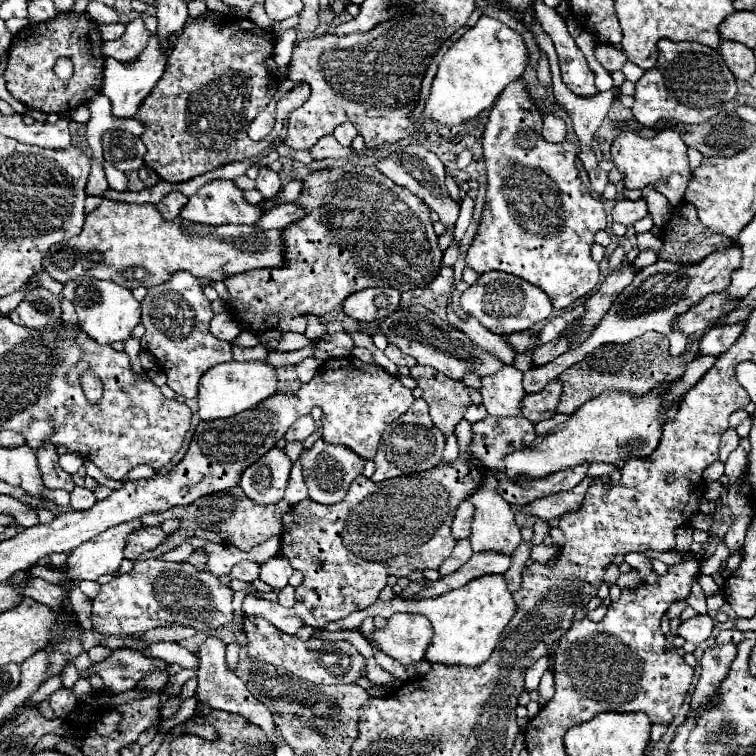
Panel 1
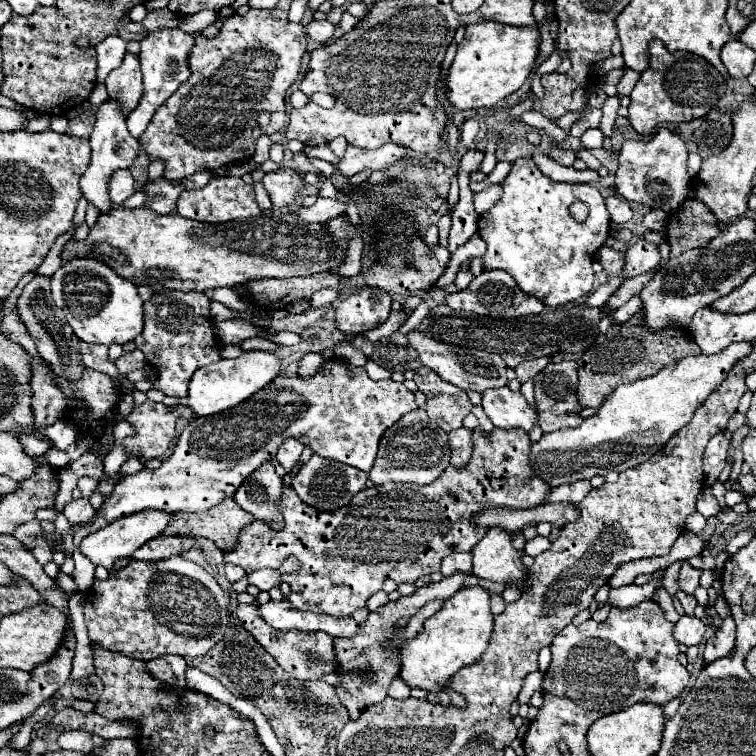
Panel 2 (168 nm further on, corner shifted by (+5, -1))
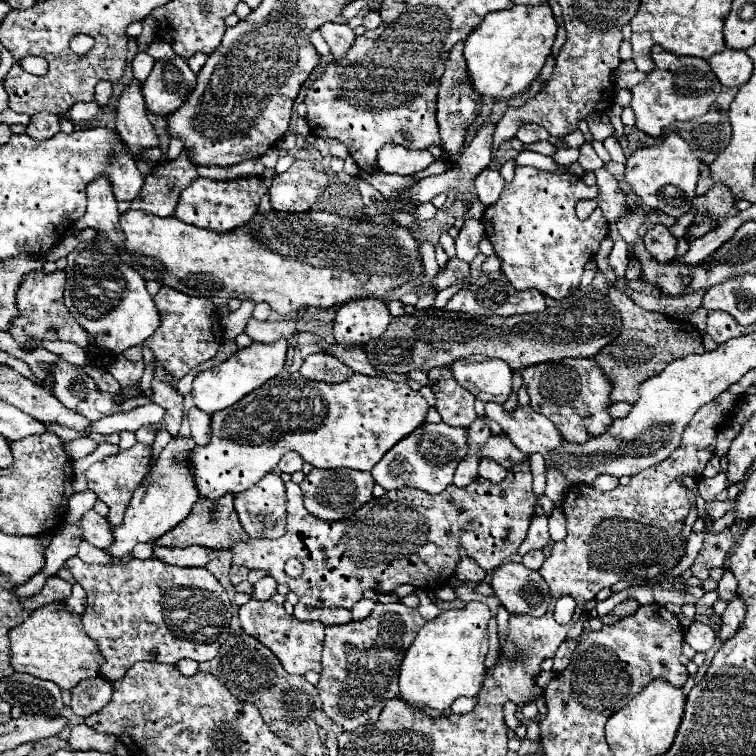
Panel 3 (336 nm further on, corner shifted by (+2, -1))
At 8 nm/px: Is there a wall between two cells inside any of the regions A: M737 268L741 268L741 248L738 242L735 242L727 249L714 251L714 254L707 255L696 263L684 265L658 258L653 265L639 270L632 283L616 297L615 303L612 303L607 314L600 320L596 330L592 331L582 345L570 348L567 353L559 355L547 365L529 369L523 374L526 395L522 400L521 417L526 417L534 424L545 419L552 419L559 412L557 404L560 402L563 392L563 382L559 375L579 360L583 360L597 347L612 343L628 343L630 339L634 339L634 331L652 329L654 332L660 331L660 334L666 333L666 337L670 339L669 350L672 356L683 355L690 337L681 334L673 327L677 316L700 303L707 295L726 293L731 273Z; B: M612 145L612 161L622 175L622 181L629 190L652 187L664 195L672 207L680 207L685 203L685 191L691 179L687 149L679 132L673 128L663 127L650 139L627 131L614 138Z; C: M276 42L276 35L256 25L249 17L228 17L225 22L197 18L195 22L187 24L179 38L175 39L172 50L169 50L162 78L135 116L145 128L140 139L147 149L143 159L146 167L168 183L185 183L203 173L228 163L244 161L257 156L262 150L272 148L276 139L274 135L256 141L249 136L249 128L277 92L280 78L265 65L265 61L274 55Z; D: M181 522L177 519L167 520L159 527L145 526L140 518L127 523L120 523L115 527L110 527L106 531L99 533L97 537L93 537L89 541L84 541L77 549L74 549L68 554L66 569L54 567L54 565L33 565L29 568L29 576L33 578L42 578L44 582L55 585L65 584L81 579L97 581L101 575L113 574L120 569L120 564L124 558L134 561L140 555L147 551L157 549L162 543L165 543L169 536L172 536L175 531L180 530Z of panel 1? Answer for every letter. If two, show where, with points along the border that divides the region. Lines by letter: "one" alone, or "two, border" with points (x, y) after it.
A: two, border (558, 376), (552, 378), (536, 392), (526, 394)
B: one
C: one
D: two, border (144, 526), (141, 526), (127, 538), (122, 551), (124, 557)

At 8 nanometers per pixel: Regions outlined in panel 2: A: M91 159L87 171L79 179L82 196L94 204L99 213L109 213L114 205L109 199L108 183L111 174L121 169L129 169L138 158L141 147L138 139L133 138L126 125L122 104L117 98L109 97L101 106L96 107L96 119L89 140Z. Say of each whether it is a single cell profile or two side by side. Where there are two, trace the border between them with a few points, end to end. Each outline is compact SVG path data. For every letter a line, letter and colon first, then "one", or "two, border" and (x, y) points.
A: one

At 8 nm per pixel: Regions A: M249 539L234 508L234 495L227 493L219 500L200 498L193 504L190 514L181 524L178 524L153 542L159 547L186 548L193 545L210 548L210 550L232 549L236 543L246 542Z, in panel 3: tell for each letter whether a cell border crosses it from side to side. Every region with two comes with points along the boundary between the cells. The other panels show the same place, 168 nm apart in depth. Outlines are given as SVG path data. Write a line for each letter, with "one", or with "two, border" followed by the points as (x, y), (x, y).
A: one

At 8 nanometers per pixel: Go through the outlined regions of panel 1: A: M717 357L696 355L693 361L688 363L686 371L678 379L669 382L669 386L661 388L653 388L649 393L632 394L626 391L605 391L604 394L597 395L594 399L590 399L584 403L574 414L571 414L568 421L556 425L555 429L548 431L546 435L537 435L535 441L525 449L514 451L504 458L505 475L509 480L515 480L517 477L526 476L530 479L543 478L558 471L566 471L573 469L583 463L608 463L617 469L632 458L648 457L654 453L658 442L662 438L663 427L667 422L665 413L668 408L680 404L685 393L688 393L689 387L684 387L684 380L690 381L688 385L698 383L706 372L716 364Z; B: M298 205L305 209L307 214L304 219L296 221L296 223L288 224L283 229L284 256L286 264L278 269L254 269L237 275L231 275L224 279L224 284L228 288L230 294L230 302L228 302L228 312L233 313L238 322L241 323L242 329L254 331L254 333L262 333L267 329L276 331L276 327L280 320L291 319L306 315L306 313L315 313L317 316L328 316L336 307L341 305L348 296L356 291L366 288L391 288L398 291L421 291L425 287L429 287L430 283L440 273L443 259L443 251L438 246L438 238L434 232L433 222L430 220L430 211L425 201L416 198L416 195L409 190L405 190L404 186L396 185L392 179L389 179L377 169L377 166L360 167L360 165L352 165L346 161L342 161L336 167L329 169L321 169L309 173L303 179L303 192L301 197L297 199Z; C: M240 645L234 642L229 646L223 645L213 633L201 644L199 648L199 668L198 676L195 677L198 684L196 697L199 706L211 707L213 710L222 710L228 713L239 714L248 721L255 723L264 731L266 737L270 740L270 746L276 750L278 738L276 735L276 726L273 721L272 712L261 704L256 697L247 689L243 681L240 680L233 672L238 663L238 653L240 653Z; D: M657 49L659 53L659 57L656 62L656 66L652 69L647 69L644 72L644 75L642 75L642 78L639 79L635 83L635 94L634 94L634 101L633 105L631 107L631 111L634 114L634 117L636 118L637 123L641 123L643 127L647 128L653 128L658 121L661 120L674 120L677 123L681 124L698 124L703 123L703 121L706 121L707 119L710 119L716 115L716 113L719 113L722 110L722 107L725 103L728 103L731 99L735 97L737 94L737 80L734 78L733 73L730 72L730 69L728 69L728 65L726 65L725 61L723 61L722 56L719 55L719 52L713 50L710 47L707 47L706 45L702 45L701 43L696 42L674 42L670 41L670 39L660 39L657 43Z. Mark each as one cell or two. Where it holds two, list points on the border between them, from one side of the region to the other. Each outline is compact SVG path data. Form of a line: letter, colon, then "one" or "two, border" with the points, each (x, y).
A: one
B: one
C: two, border (225, 647), (225, 661), (227, 667), (232, 672)
D: one

